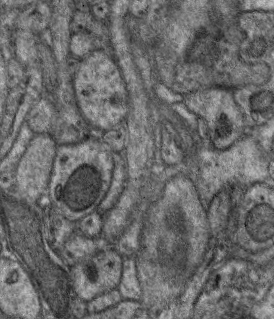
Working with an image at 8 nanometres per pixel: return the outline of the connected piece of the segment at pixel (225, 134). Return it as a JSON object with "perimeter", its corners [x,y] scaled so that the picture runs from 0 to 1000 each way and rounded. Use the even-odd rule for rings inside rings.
{"perimeter":[[[774,273],[693,292],[675,301],[672,326],[697,351],[752,379],[766,420],[763,448],[796,470],[839,464],[905,414],[887,357],[854,313],[850,279]]]}

